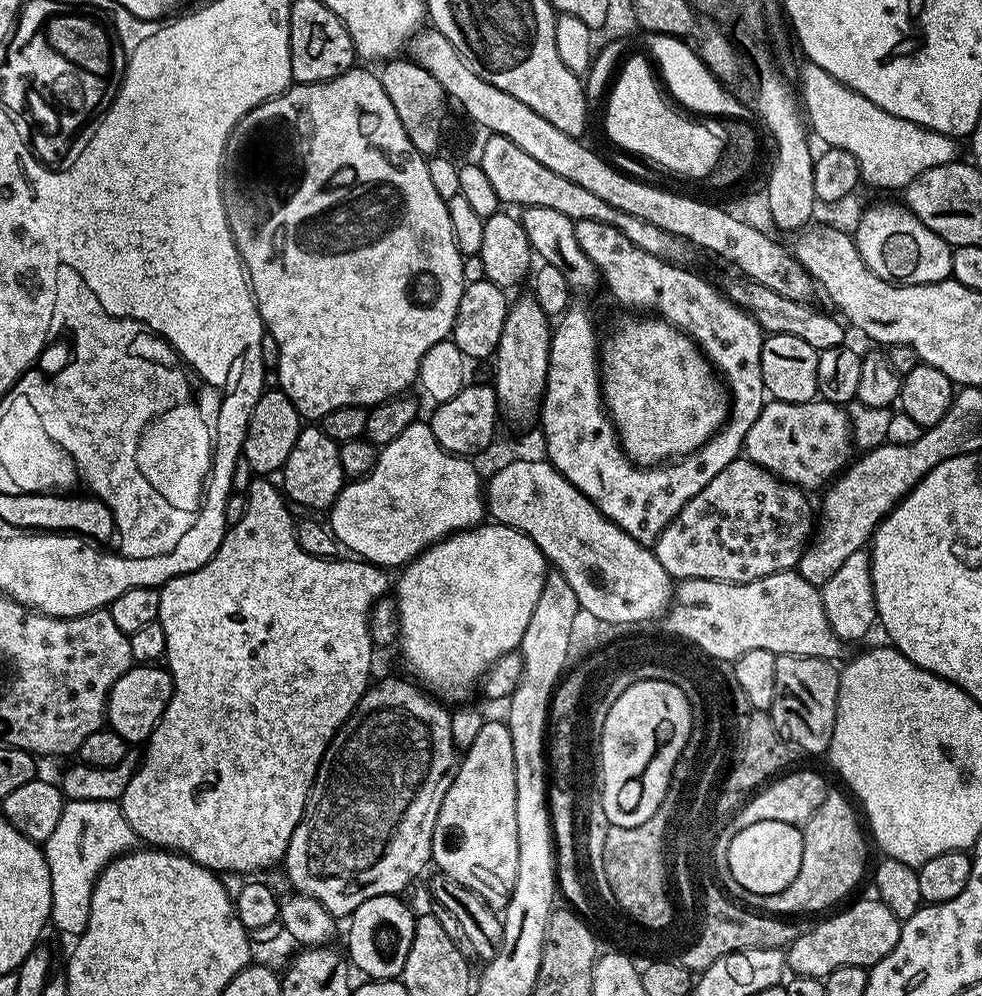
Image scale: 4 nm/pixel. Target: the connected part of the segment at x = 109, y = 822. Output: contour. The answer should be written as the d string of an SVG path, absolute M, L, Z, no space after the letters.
M68 800L57 829L42 846L50 866L51 925L72 938L84 933L89 921L90 898L101 870L120 855L133 851L137 844L138 838L117 801Z

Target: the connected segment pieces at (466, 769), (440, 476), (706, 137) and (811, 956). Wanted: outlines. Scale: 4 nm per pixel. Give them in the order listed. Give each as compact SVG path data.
M485 719L478 738L463 753L456 769L454 782L442 798L438 818L434 822L434 842L431 863L437 864L445 876L462 882L474 890L491 908L503 910L508 905L514 882L518 878L518 821L514 818L514 745L510 743L510 730L503 719Z
M417 422L406 426L406 431L403 434L398 434L398 438L394 438L394 442L383 445L377 451L376 461L374 466L365 476L358 476L349 479L341 488L336 496L336 501L332 504L330 511L327 513L326 523L332 530L333 536L336 537L337 544L341 549L347 550L348 548L353 557L367 560L369 564L378 564L385 570L396 570L401 566L409 564L414 557L420 556L432 544L437 544L440 540L445 540L453 532L462 532L466 528L473 527L485 519L486 516L486 488L482 483L482 476L480 480L480 472L472 465L473 461L467 456L456 456L452 452L446 451L440 443L438 438L434 438L432 433L431 423Z
M641 55L632 56L625 62L624 69L608 96L604 128L608 131L609 138L618 147L625 148L636 156L645 156L680 176L707 177L721 163L721 137L716 137L706 125L699 124L699 119L687 120L688 116L683 111L675 112L668 105L669 97L662 91L649 57Z
M879 899L860 900L852 904L841 916L832 916L812 929L801 931L800 937L786 948L786 964L796 976L823 978L838 966L868 968L877 964L898 942L901 921Z

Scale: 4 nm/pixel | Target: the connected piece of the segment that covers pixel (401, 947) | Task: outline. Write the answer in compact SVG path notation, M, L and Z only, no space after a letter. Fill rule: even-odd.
M399 895L370 898L354 910L348 924L348 948L346 956L353 965L374 980L394 980L406 966L406 954L410 954L410 942L414 942L416 916L400 901Z

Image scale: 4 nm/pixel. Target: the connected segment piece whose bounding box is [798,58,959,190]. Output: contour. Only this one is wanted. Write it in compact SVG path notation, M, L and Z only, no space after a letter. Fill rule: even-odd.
M804 58L801 61L798 94L811 135L815 139L817 136L821 145L854 154L865 181L869 180L878 188L902 190L926 169L957 161L959 143L955 137L898 118L882 110L882 106L874 106L870 98L862 98L862 94L851 92L846 85L838 82L838 78L826 74L826 70L822 70L822 66L813 60Z

